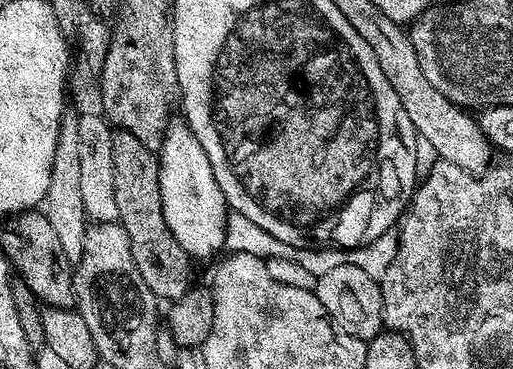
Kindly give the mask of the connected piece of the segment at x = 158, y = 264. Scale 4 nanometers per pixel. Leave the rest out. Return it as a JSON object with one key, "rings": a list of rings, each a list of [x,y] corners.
{"rings":[[[125,129],[114,132],[111,151],[115,151],[117,221],[127,231],[127,239],[131,243],[131,259],[135,259],[139,275],[143,275],[143,283],[151,287],[158,299],[165,303],[175,302],[191,288],[190,262],[183,247],[179,247],[175,235],[171,235],[167,219],[163,219],[163,199],[159,191],[161,163],[158,154]]]}

